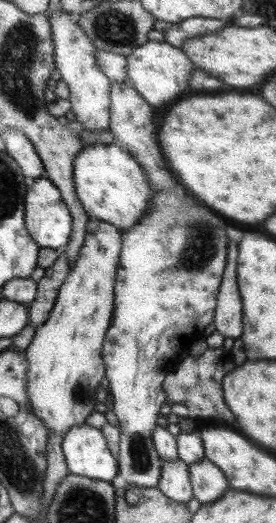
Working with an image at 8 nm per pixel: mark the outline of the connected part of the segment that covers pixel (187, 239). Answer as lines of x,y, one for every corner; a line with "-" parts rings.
111,81
109,131
113,134
114,143
123,147
141,166
147,184
151,186
150,204
144,216
131,228
120,231
121,249
113,290
114,306
101,350
109,398
113,401
112,411
118,419
120,442
117,463
120,474
128,485
133,484
139,488
152,488
157,485
161,462
150,435
156,424
159,407
166,399
162,381
165,374
181,360
180,355
184,357
188,353
190,345
203,336
204,327
213,321
227,247
225,221
201,207
187,205
183,197
175,195
175,187
179,185
171,177
171,171
165,167
157,145
153,121
153,109
127,81

